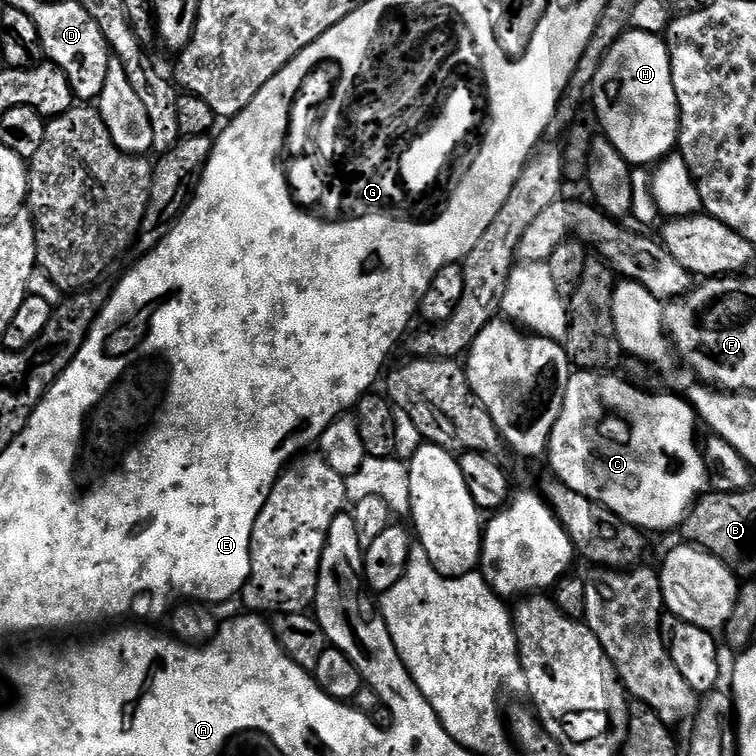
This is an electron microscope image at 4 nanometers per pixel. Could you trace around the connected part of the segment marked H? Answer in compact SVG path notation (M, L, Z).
M629 30L610 46L590 89L594 109L603 135L633 166L652 166L677 147L680 139L680 111L674 94L674 78L670 78L670 54L667 43L654 34Z

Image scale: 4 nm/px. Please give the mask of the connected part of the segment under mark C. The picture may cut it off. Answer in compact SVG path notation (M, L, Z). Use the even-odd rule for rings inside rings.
M576 370L569 375L562 393L564 405L555 413L556 421L548 436L546 461L556 471L553 472L555 479L570 486L570 490L578 490L578 494L586 494L586 498L614 510L614 514L635 528L649 533L679 529L693 504L710 488L708 461L698 440L696 444L696 409L687 399L647 396L642 389L608 375L612 374L600 370Z

